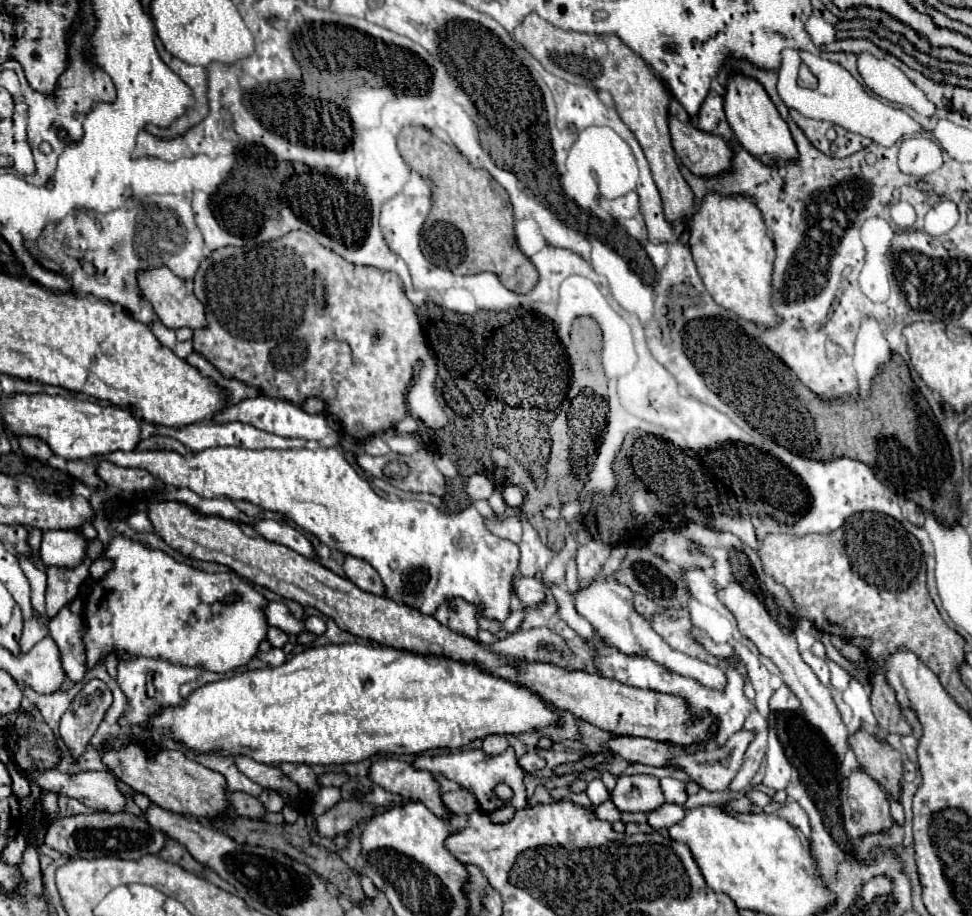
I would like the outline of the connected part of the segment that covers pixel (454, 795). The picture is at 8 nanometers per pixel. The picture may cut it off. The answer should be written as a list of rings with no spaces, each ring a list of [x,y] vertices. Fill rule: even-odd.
[[[455,790],[455,792],[445,792],[441,796],[441,802],[445,808],[449,808],[455,814],[471,814],[477,810],[477,802],[471,792],[467,790]]]

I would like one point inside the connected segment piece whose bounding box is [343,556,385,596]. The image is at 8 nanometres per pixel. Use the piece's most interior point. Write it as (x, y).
(363, 575)

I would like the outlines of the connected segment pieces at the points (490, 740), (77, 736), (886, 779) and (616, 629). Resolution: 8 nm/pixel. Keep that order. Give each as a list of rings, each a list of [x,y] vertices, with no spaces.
[[[493,734],[493,736],[487,736],[485,740],[483,740],[483,746],[481,746],[481,750],[485,752],[485,754],[489,754],[489,756],[497,756],[497,754],[501,754],[501,752],[505,752],[507,750],[507,736],[501,736],[501,734]]]
[[[103,680],[85,682],[83,690],[75,696],[69,712],[61,720],[61,738],[69,746],[73,758],[83,754],[111,702],[111,690]]]
[[[859,730],[849,740],[857,760],[859,768],[869,774],[879,786],[885,790],[885,794],[893,800],[899,800],[901,794],[901,774],[903,774],[903,762],[901,754],[887,742],[879,742],[873,734]]]
[[[595,580],[591,582],[589,588],[583,588],[575,594],[575,608],[577,612],[587,618],[595,630],[595,634],[599,638],[603,638],[603,642],[615,650],[619,650],[621,654],[629,654],[629,656],[641,656],[647,654],[647,658],[651,658],[653,662],[657,662],[659,666],[663,666],[669,672],[675,672],[679,676],[685,678],[693,678],[697,680],[701,686],[705,688],[713,688],[713,690],[725,690],[725,672],[713,664],[707,664],[699,658],[693,658],[689,654],[677,652],[673,650],[651,626],[651,622],[647,618],[643,618],[635,606],[633,606],[633,598],[635,594],[623,586],[617,584],[613,580]]]

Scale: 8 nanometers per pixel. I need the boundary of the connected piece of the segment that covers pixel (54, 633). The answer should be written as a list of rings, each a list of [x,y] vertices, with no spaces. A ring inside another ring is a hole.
[[[65,606],[51,622],[49,622],[49,636],[57,642],[61,650],[61,666],[65,678],[73,684],[83,682],[87,672],[87,658],[83,646],[83,632],[85,622],[81,616],[75,616],[69,606]]]

